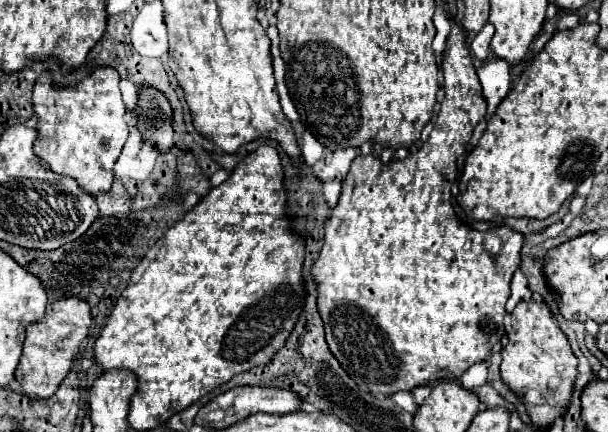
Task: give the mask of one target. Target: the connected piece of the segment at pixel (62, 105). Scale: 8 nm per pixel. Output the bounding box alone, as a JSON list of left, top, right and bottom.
[33,68,129,196]

